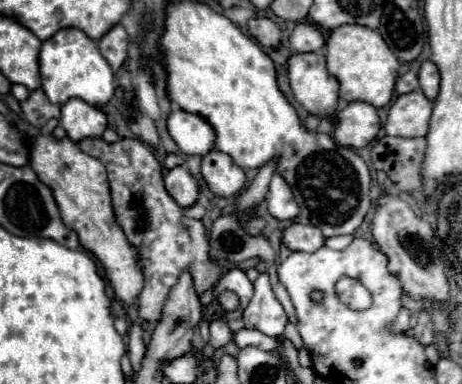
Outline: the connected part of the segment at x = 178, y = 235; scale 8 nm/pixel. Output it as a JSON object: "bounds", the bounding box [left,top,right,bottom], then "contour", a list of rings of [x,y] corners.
{"bounds":[79,138,221,322],"contour":[[[85,138],[79,142],[79,148],[103,162],[109,174],[117,222],[127,234],[127,240],[141,252],[145,288],[139,296],[139,316],[147,322],[161,320],[165,300],[171,288],[179,282],[183,270],[189,270],[199,296],[213,288],[221,276],[221,268],[209,260],[209,238],[205,226],[199,220],[185,218],[183,208],[179,208],[179,204],[175,204],[175,200],[167,194],[161,164],[153,152],[139,142],[139,138],[123,138],[115,144],[107,144],[103,138]]]}

